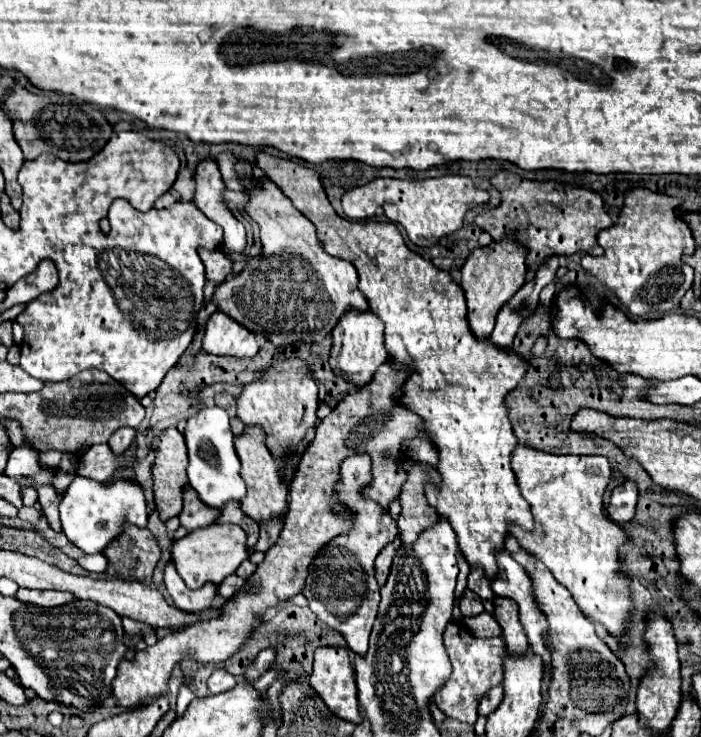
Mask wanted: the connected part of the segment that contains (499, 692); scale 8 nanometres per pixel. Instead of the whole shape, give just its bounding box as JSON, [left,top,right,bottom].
[478,685,504,715]

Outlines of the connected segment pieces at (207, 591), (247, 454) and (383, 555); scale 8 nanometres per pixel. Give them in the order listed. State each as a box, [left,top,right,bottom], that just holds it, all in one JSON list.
[[164,561,216,613],[234,427,288,521],[376,537,400,587]]

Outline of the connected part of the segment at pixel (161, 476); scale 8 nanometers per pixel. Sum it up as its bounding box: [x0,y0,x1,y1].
[152,427,188,521]

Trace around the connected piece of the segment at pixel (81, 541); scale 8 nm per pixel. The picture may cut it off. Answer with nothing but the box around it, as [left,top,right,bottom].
[60,475,148,553]

